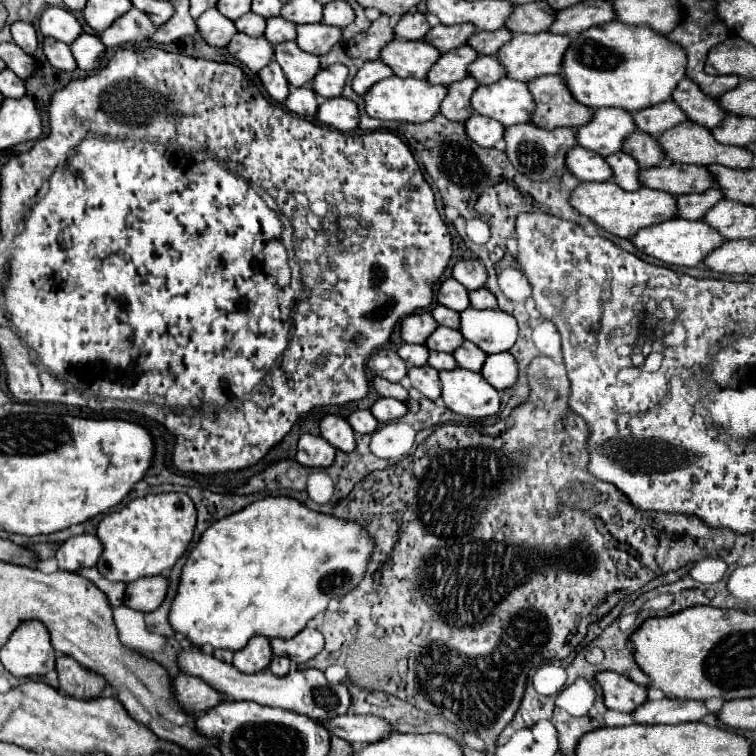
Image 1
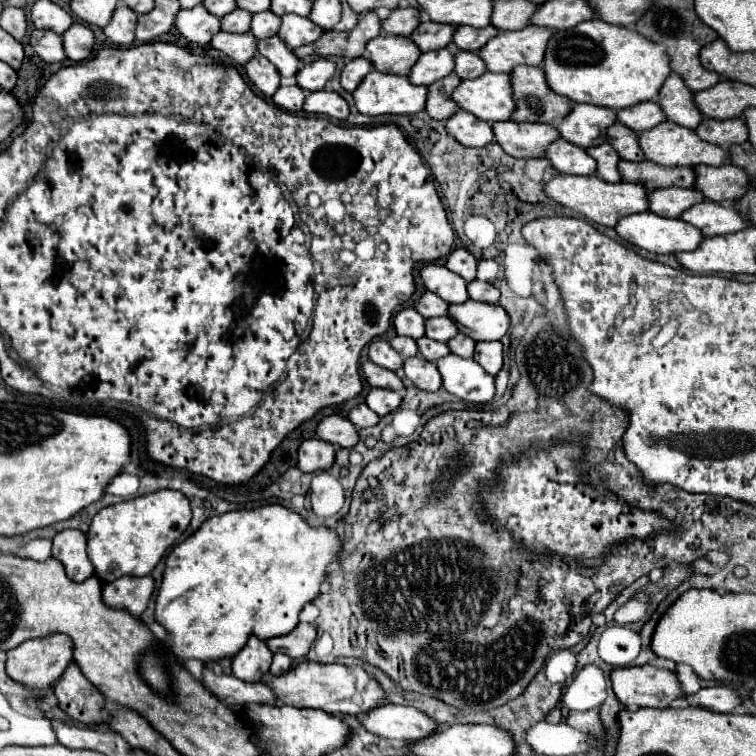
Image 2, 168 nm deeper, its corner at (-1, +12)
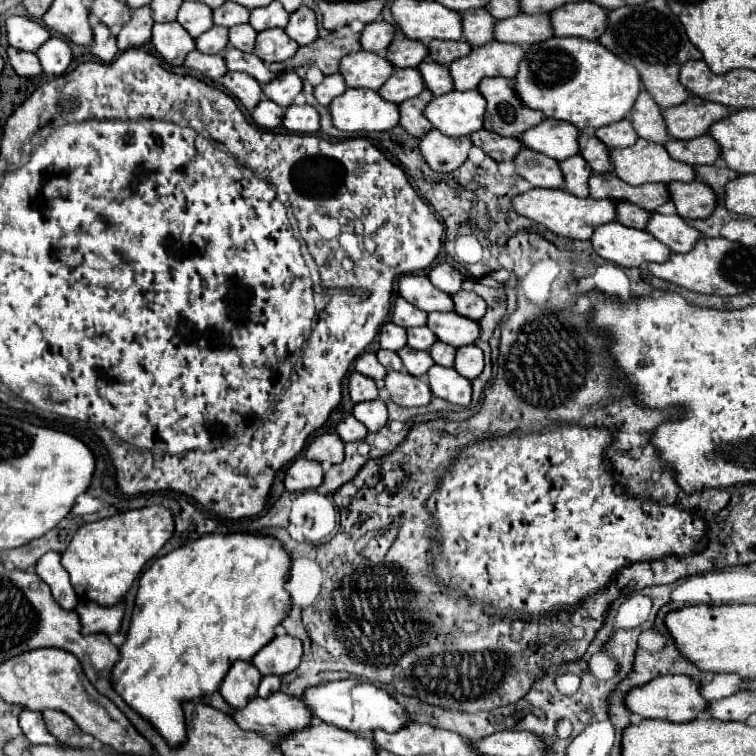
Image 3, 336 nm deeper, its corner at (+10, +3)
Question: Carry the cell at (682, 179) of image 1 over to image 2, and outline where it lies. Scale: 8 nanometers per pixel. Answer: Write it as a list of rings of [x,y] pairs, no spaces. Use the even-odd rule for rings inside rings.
[[[620,160],[618,166],[622,180],[644,184],[648,190],[668,188],[668,186],[692,188],[696,184],[694,168],[660,168],[660,164],[652,164],[650,160],[642,162]]]

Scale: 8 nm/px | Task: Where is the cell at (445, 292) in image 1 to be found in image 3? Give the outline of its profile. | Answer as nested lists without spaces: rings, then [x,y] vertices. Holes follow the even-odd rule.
[[[403,275],[399,279],[399,295],[425,313],[453,311],[451,297],[445,291],[435,289],[425,275]]]

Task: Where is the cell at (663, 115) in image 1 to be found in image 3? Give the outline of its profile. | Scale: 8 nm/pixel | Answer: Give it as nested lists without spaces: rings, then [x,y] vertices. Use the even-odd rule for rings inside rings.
[[[623,119],[623,121],[617,121],[613,125],[605,125],[605,127],[599,127],[595,131],[595,137],[599,141],[603,141],[609,149],[611,147],[629,147],[629,145],[635,145],[635,141],[639,139],[637,133],[633,131],[633,125],[631,121]]]

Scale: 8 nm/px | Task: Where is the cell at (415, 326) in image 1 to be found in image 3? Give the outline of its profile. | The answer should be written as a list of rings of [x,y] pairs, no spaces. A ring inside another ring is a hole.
[[[387,321],[381,327],[381,335],[379,335],[379,345],[381,349],[389,349],[389,351],[399,351],[401,347],[407,345],[407,333],[403,327]]]

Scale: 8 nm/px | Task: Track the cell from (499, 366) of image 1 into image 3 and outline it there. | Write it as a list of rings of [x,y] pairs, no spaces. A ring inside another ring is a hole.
[[[463,345],[455,353],[455,369],[469,381],[483,371],[483,351],[477,345]]]

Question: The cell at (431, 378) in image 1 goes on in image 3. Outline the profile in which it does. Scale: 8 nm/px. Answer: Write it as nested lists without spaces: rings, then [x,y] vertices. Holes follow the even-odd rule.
[[[389,371],[385,377],[385,389],[391,393],[391,401],[401,407],[421,407],[433,397],[425,379],[413,377],[405,371]]]

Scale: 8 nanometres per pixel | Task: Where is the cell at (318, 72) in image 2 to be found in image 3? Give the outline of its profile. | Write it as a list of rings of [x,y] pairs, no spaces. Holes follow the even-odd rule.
[[[287,71],[287,73],[277,75],[273,81],[263,85],[261,89],[263,89],[263,95],[269,97],[273,103],[277,103],[281,107],[289,107],[293,103],[293,99],[301,93],[303,81],[297,73]]]

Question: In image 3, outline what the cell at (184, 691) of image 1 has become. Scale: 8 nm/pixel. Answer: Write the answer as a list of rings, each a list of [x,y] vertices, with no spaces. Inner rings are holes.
[[[279,691],[267,699],[255,697],[245,709],[233,711],[233,719],[241,729],[283,737],[285,733],[305,729],[313,721],[313,715],[303,699]]]

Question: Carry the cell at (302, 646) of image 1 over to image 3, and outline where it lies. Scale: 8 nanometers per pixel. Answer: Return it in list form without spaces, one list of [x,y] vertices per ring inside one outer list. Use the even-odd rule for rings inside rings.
[[[283,635],[283,637],[273,637],[251,659],[251,663],[259,669],[261,675],[287,675],[293,669],[297,669],[301,655],[303,655],[301,641],[291,635]]]

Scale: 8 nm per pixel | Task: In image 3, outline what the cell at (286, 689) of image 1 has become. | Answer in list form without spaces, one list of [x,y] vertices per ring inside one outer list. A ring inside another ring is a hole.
[[[345,679],[345,681],[333,681],[327,685],[309,687],[303,699],[315,719],[353,733],[373,733],[377,729],[397,731],[411,721],[409,713],[405,713],[405,709],[387,691],[357,679]]]

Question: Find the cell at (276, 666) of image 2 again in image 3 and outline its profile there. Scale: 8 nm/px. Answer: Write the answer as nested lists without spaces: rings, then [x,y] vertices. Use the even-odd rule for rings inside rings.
[[[267,675],[261,679],[261,685],[259,685],[259,697],[269,697],[273,693],[279,691],[279,685],[281,685],[281,679],[275,677],[275,675]]]

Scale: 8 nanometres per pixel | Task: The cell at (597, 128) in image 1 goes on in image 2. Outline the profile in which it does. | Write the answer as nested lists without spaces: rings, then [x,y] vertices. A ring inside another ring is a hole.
[[[574,104],[572,112],[560,122],[558,130],[564,140],[582,148],[590,148],[596,144],[598,136],[604,136],[606,128],[612,122],[616,122],[616,112],[608,112],[608,108]]]

